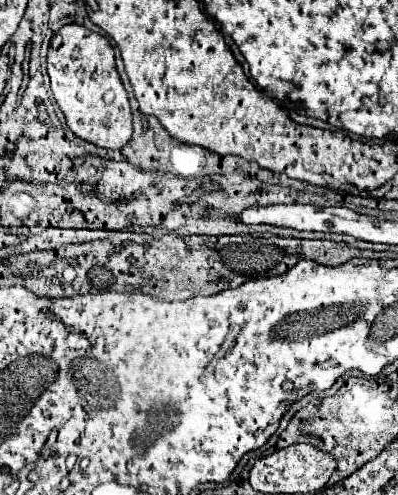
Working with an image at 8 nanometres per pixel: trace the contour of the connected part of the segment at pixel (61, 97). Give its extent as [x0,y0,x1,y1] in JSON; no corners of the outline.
[47,23,133,149]

